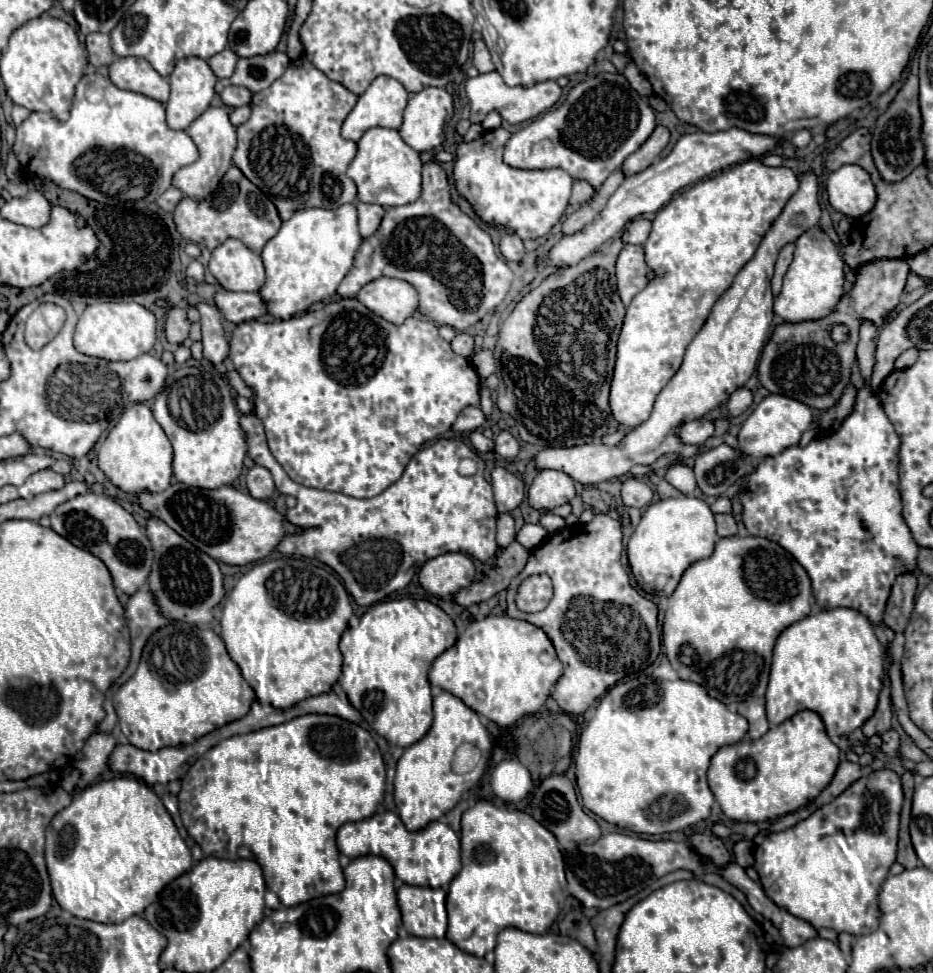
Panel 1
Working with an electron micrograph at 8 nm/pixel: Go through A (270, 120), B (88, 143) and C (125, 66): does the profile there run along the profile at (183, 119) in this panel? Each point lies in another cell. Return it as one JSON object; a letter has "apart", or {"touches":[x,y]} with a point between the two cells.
{"A":"apart","B":{"touches":[167,123]},"C":{"touches":[169,90]}}

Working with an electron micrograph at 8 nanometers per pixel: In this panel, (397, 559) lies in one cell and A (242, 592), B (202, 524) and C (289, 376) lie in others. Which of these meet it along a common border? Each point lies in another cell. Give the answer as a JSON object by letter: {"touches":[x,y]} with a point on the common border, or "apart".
{"A":{"touches":[328,567]},"B":{"touches":[290,534]},"C":{"touches":[332,490]}}

